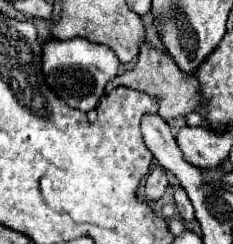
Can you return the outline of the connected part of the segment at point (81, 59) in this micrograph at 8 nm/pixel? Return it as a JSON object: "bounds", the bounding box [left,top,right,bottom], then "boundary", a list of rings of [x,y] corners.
{"bounds":[44,38,118,112],"boundary":[[[86,38],[72,40],[48,40],[44,44],[44,76],[50,88],[72,108],[88,112],[94,110],[106,84],[118,74],[118,56],[102,44],[88,42]]]}

